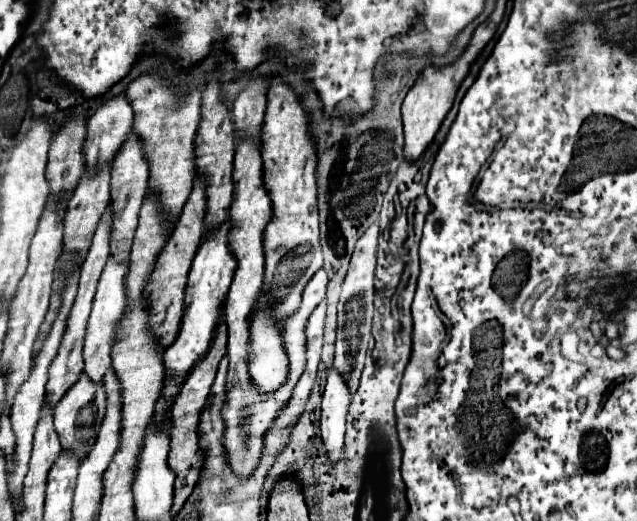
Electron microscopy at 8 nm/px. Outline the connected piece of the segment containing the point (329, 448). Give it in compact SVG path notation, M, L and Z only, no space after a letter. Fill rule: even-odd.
M329 369L327 385L323 391L321 405L321 439L329 457L329 463L337 463L343 451L343 435L345 435L345 417L351 403L349 391L345 391L345 381L337 371Z

